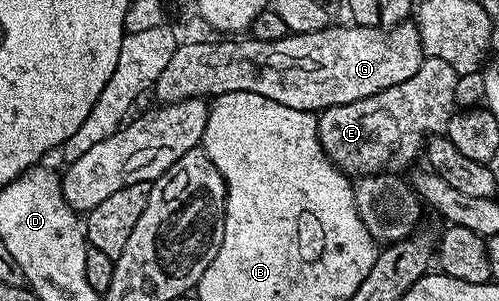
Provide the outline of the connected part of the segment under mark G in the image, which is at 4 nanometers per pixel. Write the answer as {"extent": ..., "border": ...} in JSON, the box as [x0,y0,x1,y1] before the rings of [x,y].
{"extent":[152,20,423,112],"border":[[[407,20],[401,22],[398,26],[389,28],[363,28],[357,24],[349,24],[350,26],[337,26],[331,24],[325,26],[320,32],[308,32],[307,34],[291,34],[287,33],[286,37],[276,40],[275,42],[262,42],[253,36],[242,36],[239,42],[186,42],[183,41],[176,48],[172,55],[172,60],[164,67],[164,72],[155,80],[152,87],[152,94],[159,99],[159,103],[179,102],[180,100],[188,100],[189,98],[205,98],[209,96],[217,96],[219,94],[231,94],[232,92],[256,92],[256,96],[264,96],[268,100],[276,100],[276,104],[284,104],[288,108],[296,108],[297,110],[308,110],[311,112],[321,112],[327,110],[330,106],[339,106],[340,104],[352,104],[352,100],[364,100],[368,96],[372,96],[376,92],[384,92],[384,88],[392,88],[396,84],[404,84],[404,80],[416,76],[416,72],[420,68],[423,60],[422,41],[420,40],[420,32],[417,25],[413,21]]]}

